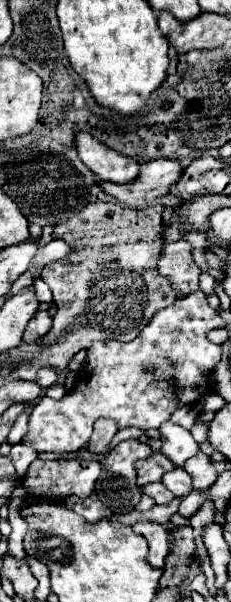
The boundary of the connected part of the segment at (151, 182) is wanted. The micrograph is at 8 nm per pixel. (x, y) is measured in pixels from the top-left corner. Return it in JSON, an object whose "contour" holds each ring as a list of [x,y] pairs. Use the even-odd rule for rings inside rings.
{"contour":[[[154,159],[140,167],[140,175],[132,183],[104,183],[96,179],[96,185],[104,189],[104,193],[116,197],[122,203],[128,203],[132,209],[148,207],[152,199],[166,195],[172,185],[180,179],[182,169],[178,161],[170,159]]]}

